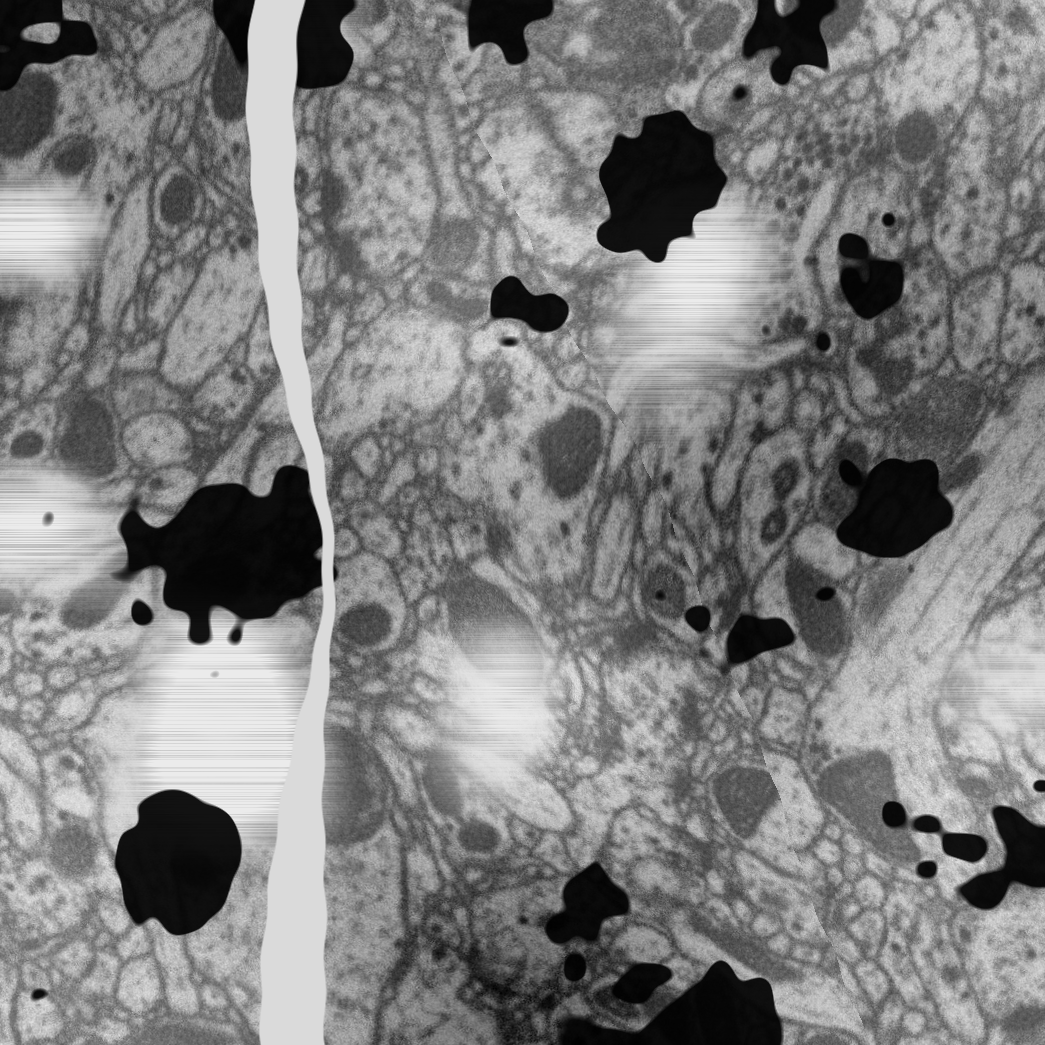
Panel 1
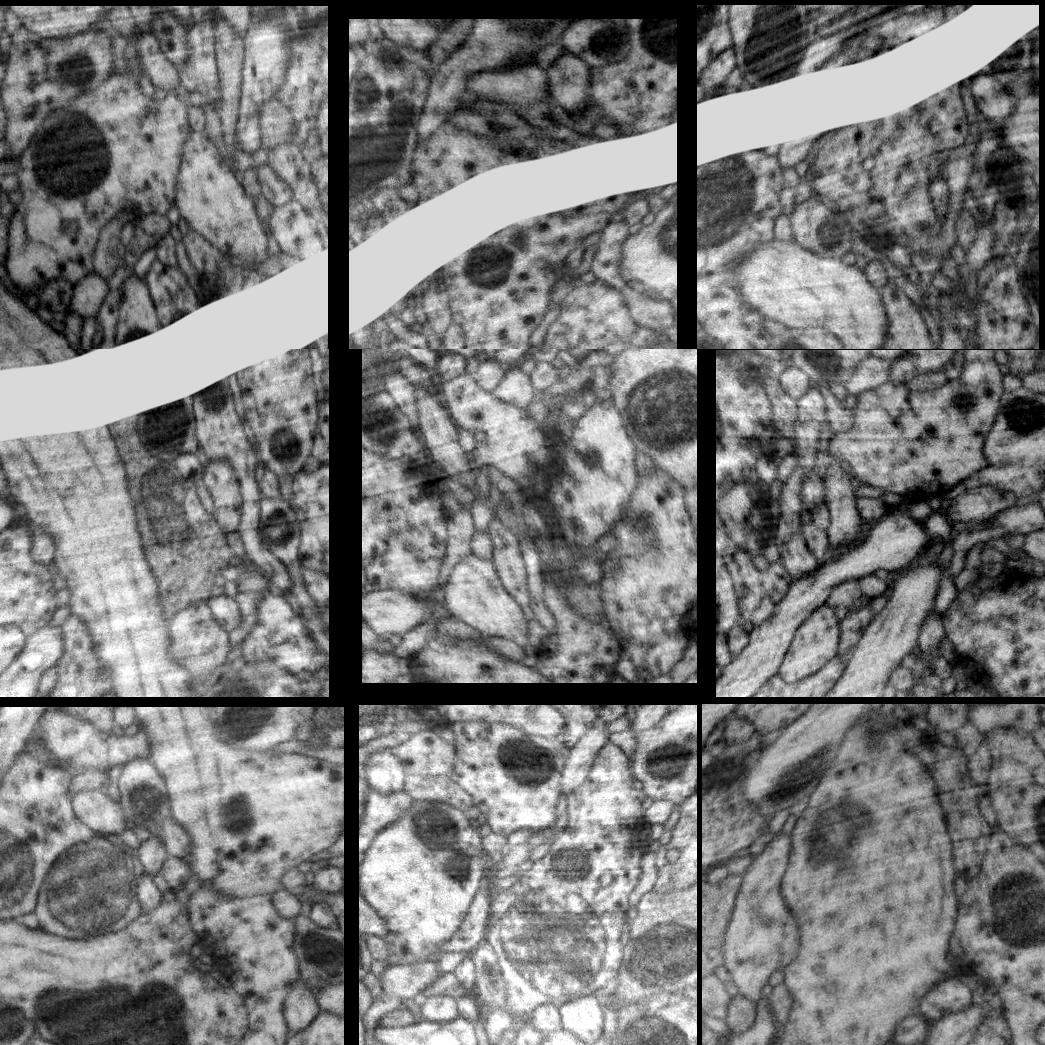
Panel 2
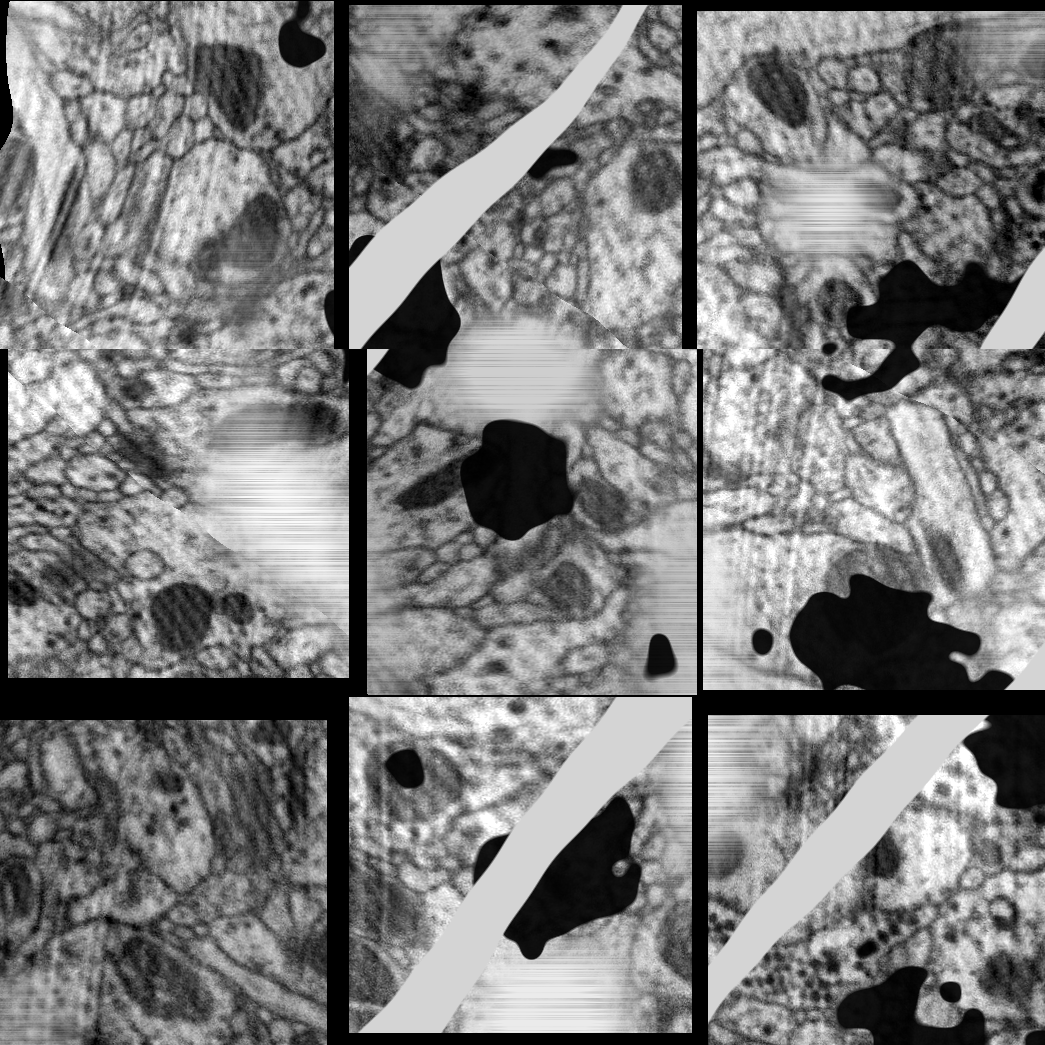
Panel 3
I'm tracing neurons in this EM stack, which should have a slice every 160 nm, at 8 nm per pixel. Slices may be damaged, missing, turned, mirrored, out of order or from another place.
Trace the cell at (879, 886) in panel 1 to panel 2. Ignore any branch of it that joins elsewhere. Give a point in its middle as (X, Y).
(337, 998)

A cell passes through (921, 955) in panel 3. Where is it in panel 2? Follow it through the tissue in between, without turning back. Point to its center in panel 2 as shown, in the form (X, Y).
(278, 194)

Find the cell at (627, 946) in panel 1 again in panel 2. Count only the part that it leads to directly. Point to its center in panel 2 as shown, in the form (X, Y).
(583, 1019)

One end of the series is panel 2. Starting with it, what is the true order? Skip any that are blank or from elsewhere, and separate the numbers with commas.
2, 3, 1

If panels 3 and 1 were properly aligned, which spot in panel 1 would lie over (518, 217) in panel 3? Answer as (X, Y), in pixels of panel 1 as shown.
(426, 517)

